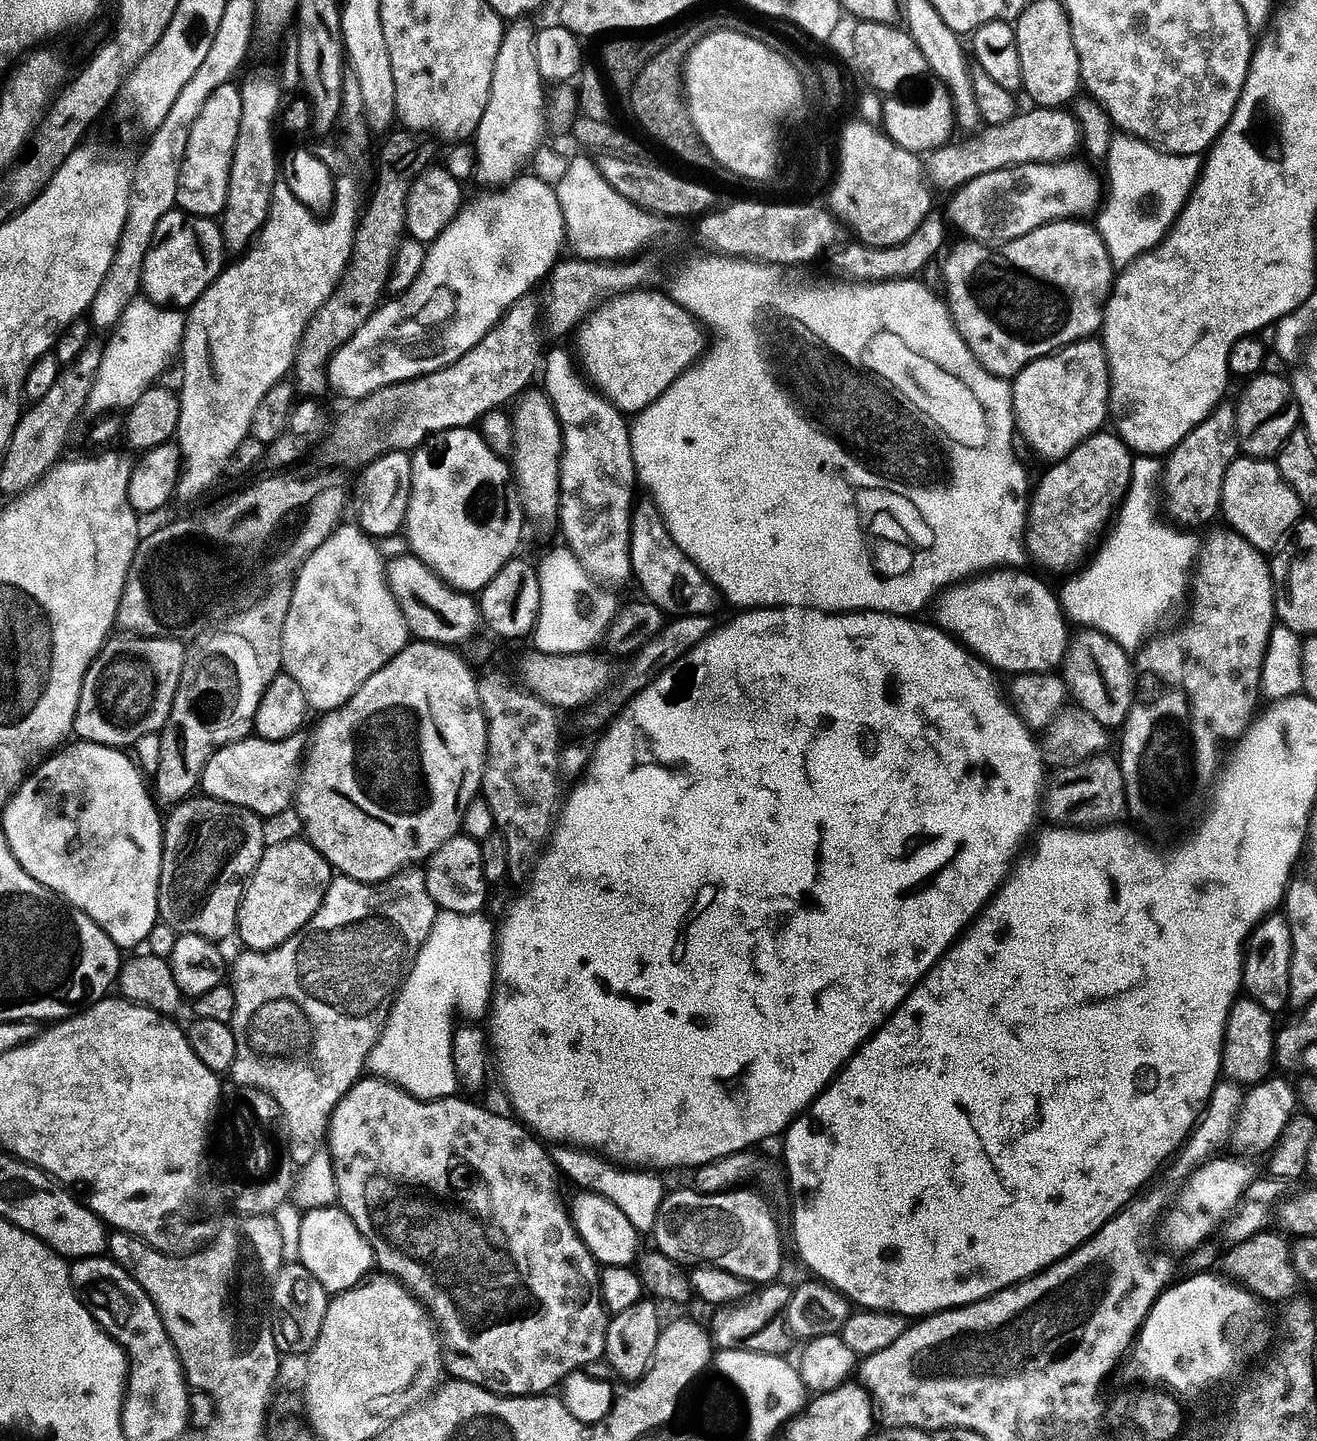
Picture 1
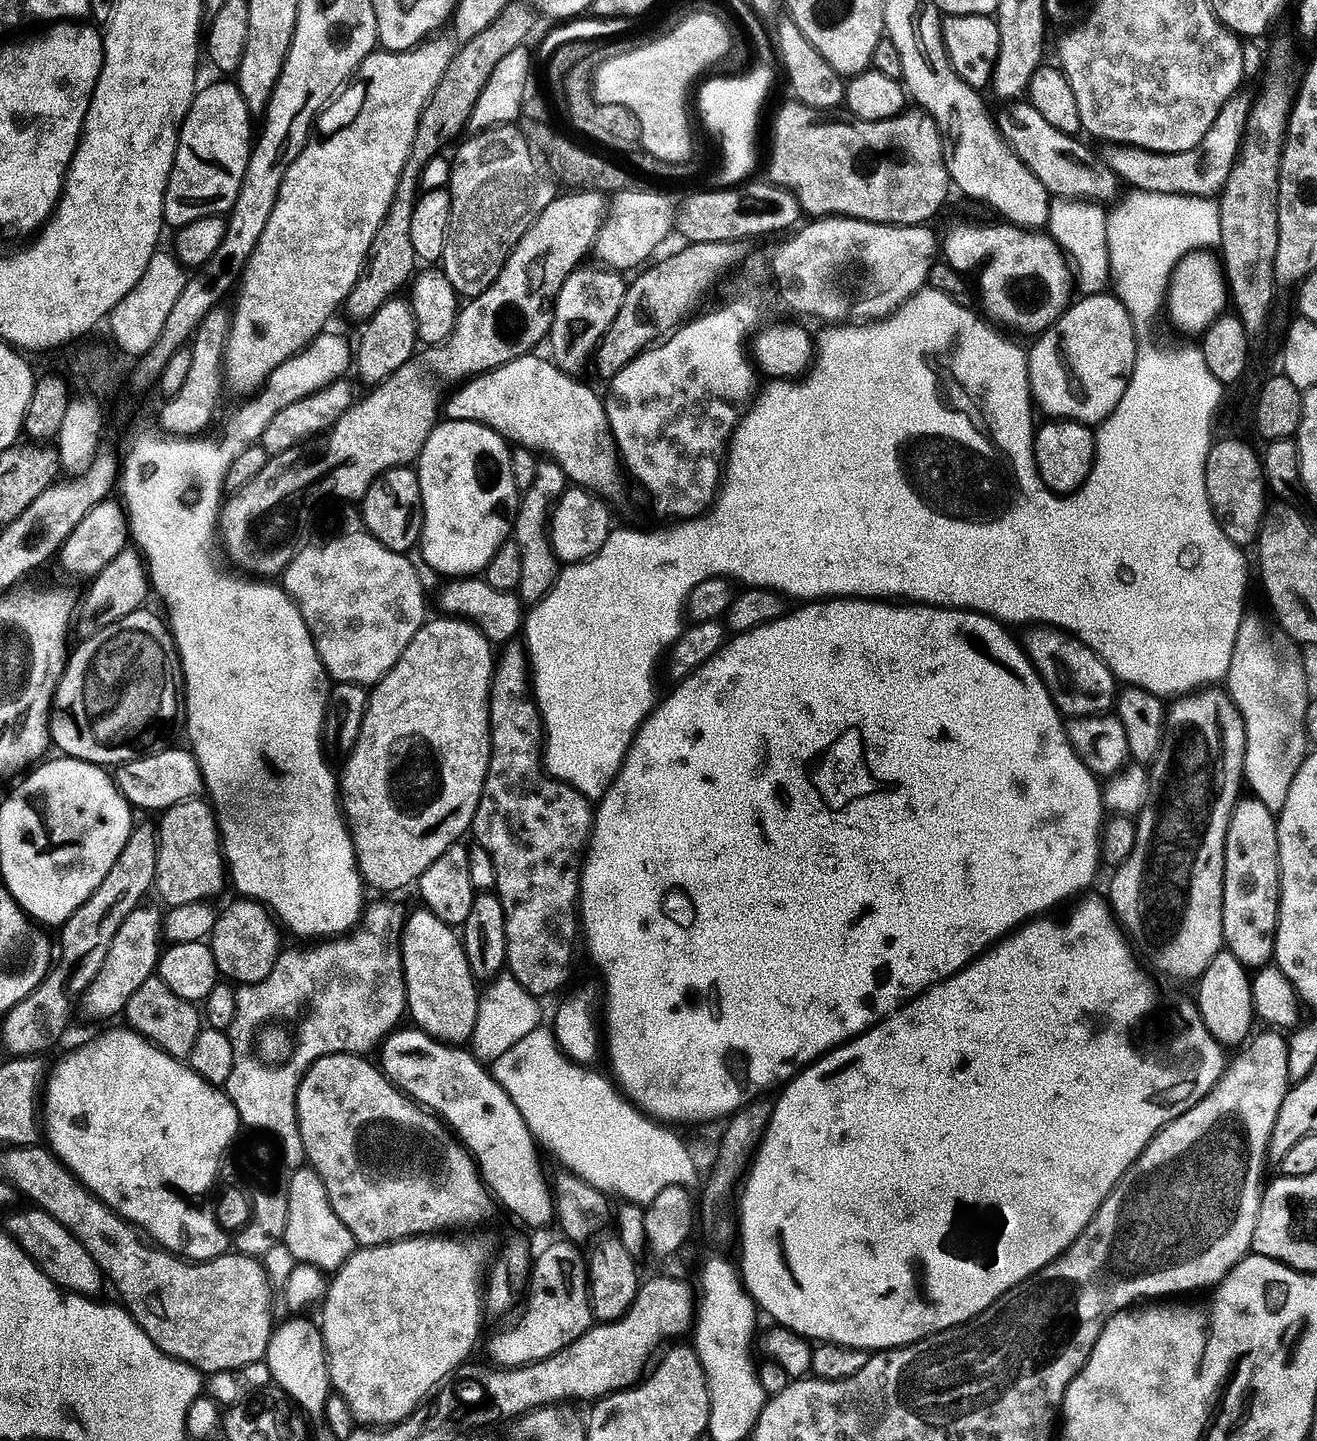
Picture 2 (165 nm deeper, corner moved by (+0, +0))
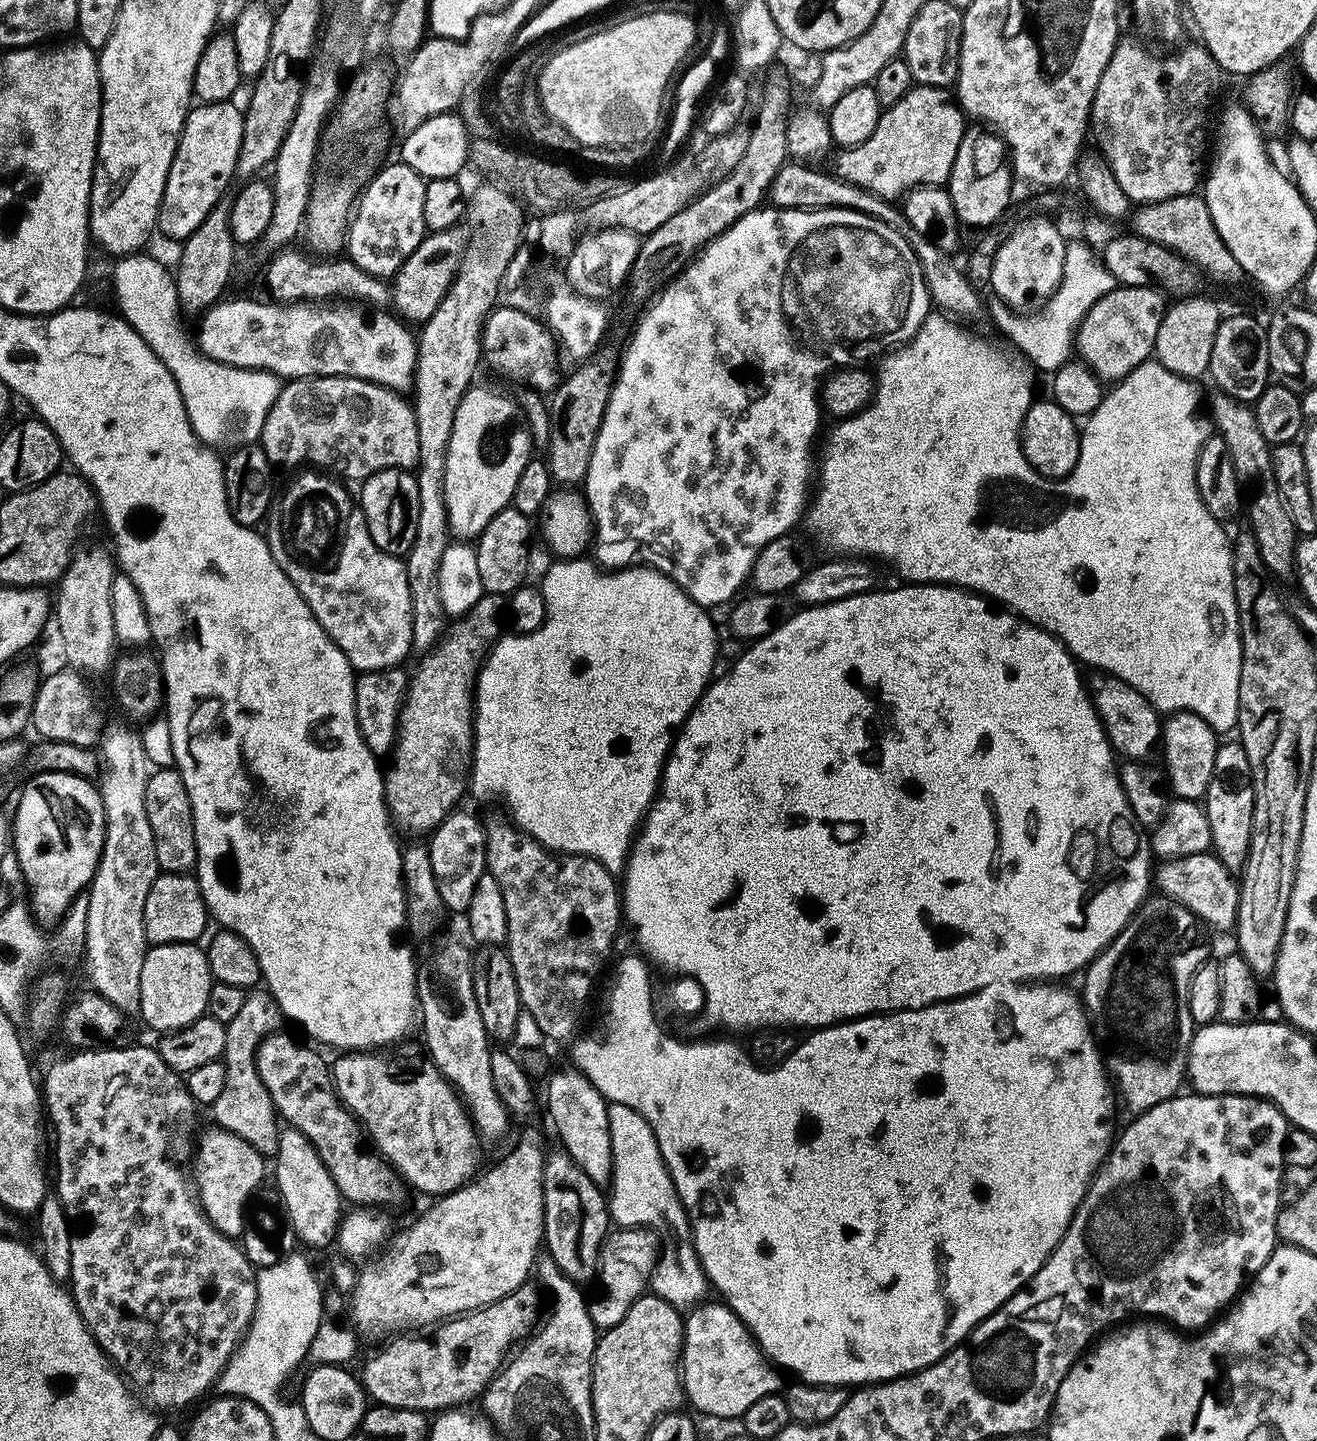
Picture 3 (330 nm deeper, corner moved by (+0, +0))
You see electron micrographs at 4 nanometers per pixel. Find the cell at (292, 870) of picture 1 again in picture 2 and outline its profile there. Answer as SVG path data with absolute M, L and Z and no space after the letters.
M236 898L225 912L221 911L217 915L216 925L210 937L214 962L221 977L240 986L257 984L270 978L282 951L280 932L282 933L281 925L263 904L257 904L254 900Z

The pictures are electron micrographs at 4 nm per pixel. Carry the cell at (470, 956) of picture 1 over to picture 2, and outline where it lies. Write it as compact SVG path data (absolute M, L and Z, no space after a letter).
M501 974L487 985L480 1002L480 1013L476 1023L474 1037L474 1055L481 1062L495 1062L507 1054L513 1046L518 1046L526 1034L534 1034L534 1030L541 1027L541 1001L515 980L511 974Z

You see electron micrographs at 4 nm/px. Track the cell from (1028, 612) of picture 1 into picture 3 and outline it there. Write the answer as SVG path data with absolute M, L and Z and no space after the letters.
M1096 674L1093 677L1093 680L1090 680L1092 705L1104 724L1108 741L1112 743L1113 752L1117 757L1128 762L1147 761L1147 756L1155 748L1157 751L1162 744L1161 713L1156 711L1156 707L1145 696L1138 694L1138 690L1134 690L1117 676Z

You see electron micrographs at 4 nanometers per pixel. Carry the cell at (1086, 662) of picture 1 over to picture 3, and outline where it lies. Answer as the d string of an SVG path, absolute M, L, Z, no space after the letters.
M1178 712L1169 715L1162 724L1162 753L1164 764L1168 767L1170 792L1176 800L1203 801L1210 790L1210 778L1214 778L1214 761L1218 759L1218 750L1222 743L1221 737L1202 718L1192 712Z

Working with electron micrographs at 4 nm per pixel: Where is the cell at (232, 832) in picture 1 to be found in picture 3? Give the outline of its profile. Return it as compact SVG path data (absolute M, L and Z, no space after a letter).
M153 771L146 786L146 814L150 814L150 827L154 830L154 846L158 846L161 873L191 873L198 858L198 838L194 830L194 810L190 794L179 771Z

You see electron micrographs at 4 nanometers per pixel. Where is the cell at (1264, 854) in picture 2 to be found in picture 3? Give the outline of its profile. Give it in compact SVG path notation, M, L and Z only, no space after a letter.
M1239 742L1221 743L1218 759L1214 761L1214 778L1210 778L1206 811L1212 827L1212 846L1215 855L1233 874L1239 873L1248 861L1255 801L1250 758L1246 758L1243 744Z

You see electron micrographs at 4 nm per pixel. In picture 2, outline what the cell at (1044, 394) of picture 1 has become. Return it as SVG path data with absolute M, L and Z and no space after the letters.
M1101 294L1098 296L1084 296L1083 298L1077 299L1075 303L1069 307L1068 311L1064 313L1064 317L1056 321L1056 323L1053 324L1052 327L1047 328L1046 331L1041 332L1033 344L1036 345L1030 348L1028 352L1028 381L1032 387L1032 398L1035 407L1039 409L1039 411L1041 408L1041 410L1048 415L1045 417L1051 418L1052 420L1073 420L1079 424L1099 426L1110 418L1110 414L1114 414L1114 410L1118 410L1118 402L1122 402L1122 398L1128 389L1128 384L1132 381L1132 371L1136 368L1138 328L1134 323L1132 313L1126 310L1126 306L1121 300L1116 299L1115 295Z

